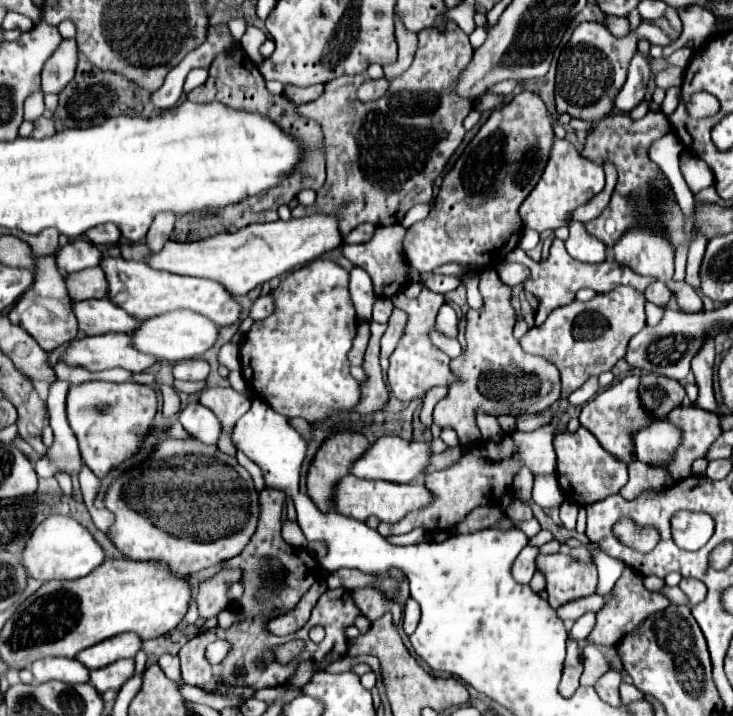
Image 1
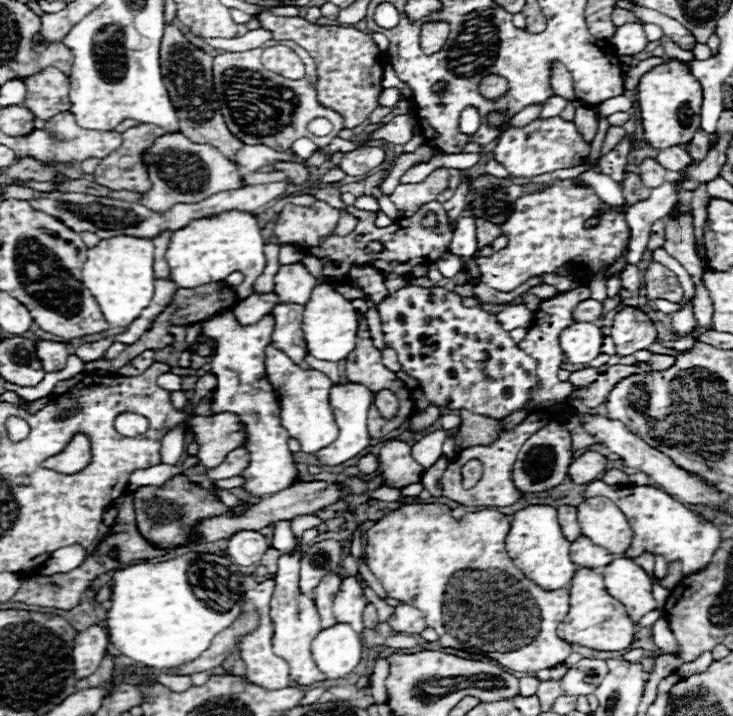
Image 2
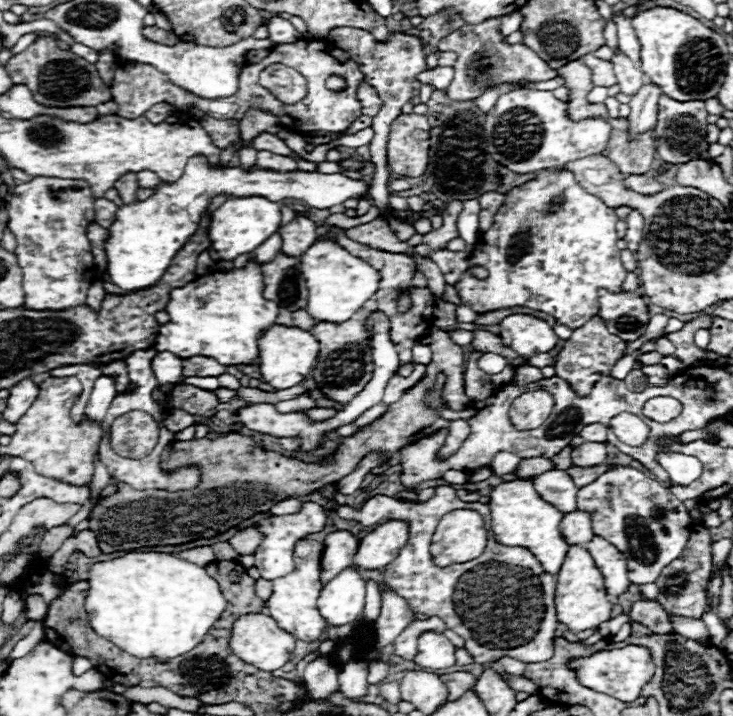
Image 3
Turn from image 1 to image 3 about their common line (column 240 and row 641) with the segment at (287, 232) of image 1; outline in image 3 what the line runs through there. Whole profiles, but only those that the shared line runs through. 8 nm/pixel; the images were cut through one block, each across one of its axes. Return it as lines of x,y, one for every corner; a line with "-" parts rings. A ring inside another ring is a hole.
246,614
234,622
232,636
230,636
228,644
230,644
230,650
234,652
234,656
244,660
246,664
252,664
264,672
274,672
290,660
290,654
294,650
294,642
296,642
296,638
290,636
286,630
282,630
270,616

